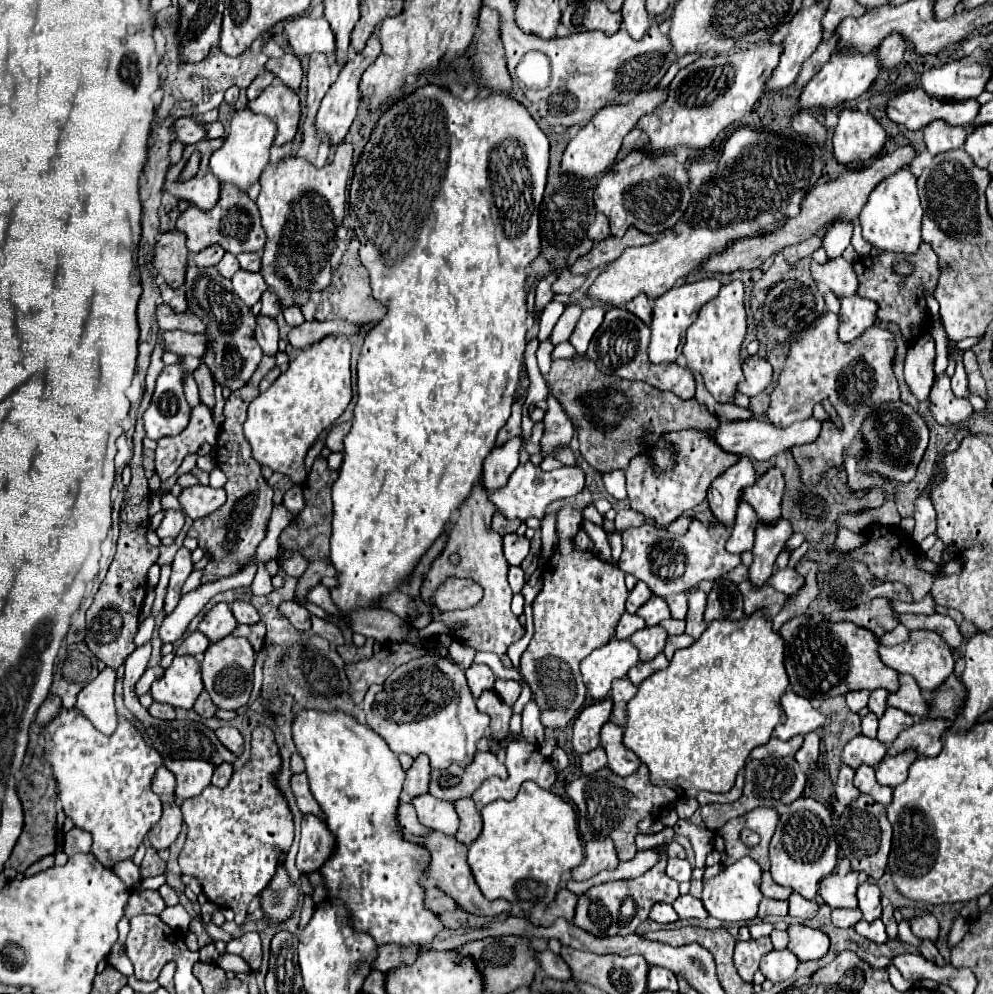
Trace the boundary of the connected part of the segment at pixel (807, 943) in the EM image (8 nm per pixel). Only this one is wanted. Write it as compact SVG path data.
M790 925L788 927L788 935L790 935L788 949L800 961L822 959L828 953L830 939L820 929L812 929L812 927L806 927L806 925Z

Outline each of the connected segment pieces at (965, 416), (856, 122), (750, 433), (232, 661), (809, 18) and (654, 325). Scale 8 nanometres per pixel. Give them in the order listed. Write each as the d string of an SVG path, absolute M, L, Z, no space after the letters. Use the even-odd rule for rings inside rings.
M946 373L935 377L930 395L930 412L940 425L960 425L970 419L972 405L967 399L956 397L951 390L950 378Z
M842 109L840 111L840 119L834 129L834 137L832 137L834 157L838 159L838 163L848 165L852 161L866 161L882 149L884 141L886 141L886 133L880 127L880 123L874 119L872 113L862 113L860 109Z
M814 417L806 419L806 421L798 421L792 423L788 427L776 427L772 423L766 421L758 421L758 419L748 419L748 421L724 421L720 423L720 429L714 433L714 441L730 453L736 455L746 455L746 457L754 457L758 461L768 461L772 455L778 455L782 451L788 451L796 445L804 445L804 443L812 443L818 435L820 435L820 427L822 423L816 421Z
M228 635L216 643L210 643L200 661L200 669L202 669L204 689L208 691L212 703L218 709L236 711L238 707L248 703L252 691L252 667L254 667L254 649L246 639Z
M816 1L810 7L802 7L794 19L790 21L790 33L784 39L784 53L780 57L780 63L770 77L770 83L766 83L766 95L788 87L792 81L796 81L800 67L806 57L810 57L818 43L824 39L822 31L822 17L828 9L826 1Z
M716 277L704 279L704 281L696 281L696 283L684 283L684 285L674 285L670 291L666 291L664 295L656 297L652 303L652 323L650 323L650 361L652 363L668 363L668 361L676 361L682 355L682 347L684 347L684 333L686 329L694 323L694 319L698 317L700 307L714 299L714 295L718 295L720 291L720 281L714 281Z

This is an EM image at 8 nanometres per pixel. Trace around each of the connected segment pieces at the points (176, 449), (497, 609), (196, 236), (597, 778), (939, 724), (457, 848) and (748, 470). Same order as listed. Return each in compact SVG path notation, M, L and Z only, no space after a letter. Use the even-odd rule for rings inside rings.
M196 405L188 427L176 435L158 441L154 451L154 465L158 477L164 481L174 475L188 453L196 453L202 443L214 443L218 437L218 427L212 419L212 411L206 405Z
M480 479L480 485L476 485L472 489L472 493L466 497L466 501L460 505L460 517L452 525L446 549L434 561L434 565L430 567L430 571L424 579L420 599L428 599L432 595L432 591L436 591L436 587L446 577L472 577L476 583L480 583L482 589L484 589L484 597L482 597L480 603L476 603L474 607L464 609L464 611L434 613L434 619L442 621L442 623L448 623L448 625L450 623L464 625L464 627L458 627L456 631L452 631L452 637L456 641L462 641L462 643L474 647L476 651L492 651L500 657L504 667L510 667L512 663L506 655L506 649L524 635L524 627L518 623L518 617L510 611L512 591L506 583L508 563L502 555L502 537L498 533L494 533L492 527L490 527L490 519L492 519L494 511L496 511L496 507L494 507L494 503L488 501L488 493L486 493L486 489L482 485L482 479ZM454 553L460 557L458 565L450 563L450 555L454 555Z
M232 183L222 185L222 195L220 195L220 201L216 203L214 209L202 211L196 205L190 205L178 217L176 229L186 233L186 237L188 237L186 247L190 249L190 253L198 253L210 245L220 245L224 251L228 251L232 255L238 255L244 251L256 253L256 251L262 251L262 247L266 243L266 233L262 229L256 203L240 187L236 187Z
M640 765L638 771L630 777L618 777L608 767L596 771L594 775L582 775L566 785L566 795L578 809L578 829L582 833L582 839L612 839L620 861L630 861L636 855L634 837L638 833L638 821L648 817L652 807L668 807L668 803L676 799L676 793L668 787L650 783L646 765Z
M924 719L902 731L888 747L888 755L898 755L906 749L918 751L918 755L936 757L942 751L942 737L950 731L952 723L944 719Z
M432 831L430 835L426 837L418 837L418 835L404 835L410 843L420 843L428 849L430 853L430 865L426 867L426 877L434 879L436 881L436 887L440 891L444 891L448 897L454 899L454 903L464 909L466 913L472 913L472 915L500 915L500 913L510 913L510 903L506 903L506 899L498 899L494 903L490 903L488 899L484 899L482 891L478 891L478 885L474 883L474 877L472 877L472 871L466 863L466 851L468 847L458 843L454 837L448 837L448 835L442 835L440 831Z
M742 457L736 465L732 465L718 479L714 479L708 491L708 505L718 523L726 527L734 525L742 491L750 487L754 481L756 481L754 467L746 457Z

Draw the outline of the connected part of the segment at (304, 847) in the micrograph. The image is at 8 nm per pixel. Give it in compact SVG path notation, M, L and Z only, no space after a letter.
M306 815L302 819L300 849L296 855L296 865L302 873L318 871L336 847L336 837L330 833L326 823L320 817Z

